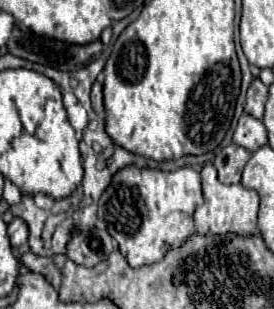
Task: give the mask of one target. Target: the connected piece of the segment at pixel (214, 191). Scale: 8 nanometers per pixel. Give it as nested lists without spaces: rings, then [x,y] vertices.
[[[204,164],[202,168],[202,194],[204,204],[198,206],[194,212],[196,218],[196,230],[200,234],[224,234],[224,232],[236,232],[236,234],[258,234],[256,226],[256,214],[258,214],[258,192],[244,188],[242,184],[222,184],[218,180],[218,172],[214,164]]]

